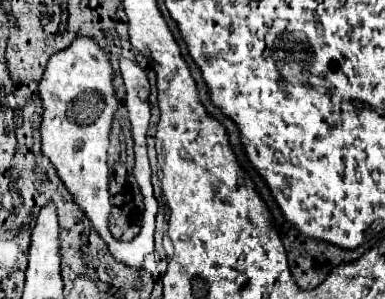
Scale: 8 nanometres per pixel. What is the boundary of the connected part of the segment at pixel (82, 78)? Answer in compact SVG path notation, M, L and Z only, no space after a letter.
M78 36L66 50L54 54L44 70L44 78L40 82L40 98L44 104L42 114L42 154L50 158L50 162L56 166L58 176L66 184L72 196L106 196L106 216L110 216L110 194L108 194L108 146L110 146L110 128L112 120L118 112L120 100L116 98L114 88L116 72L112 68L112 60L108 52L90 36Z

